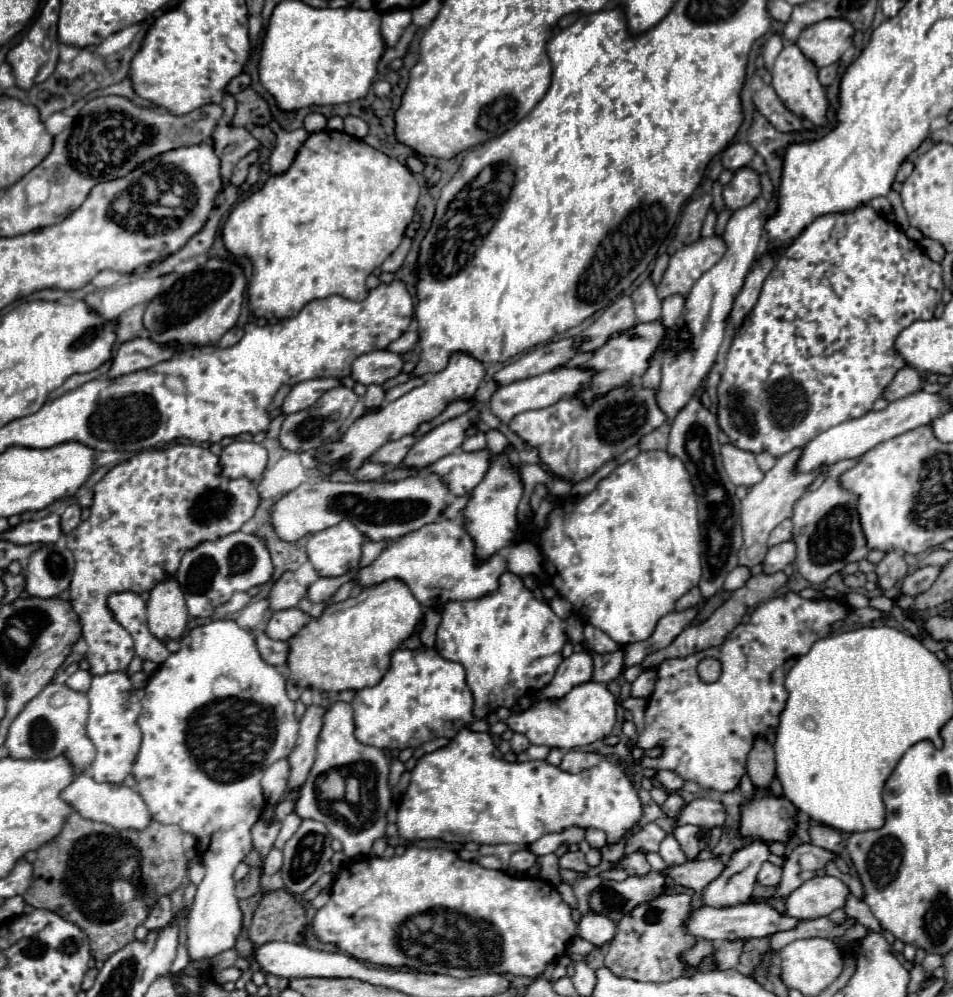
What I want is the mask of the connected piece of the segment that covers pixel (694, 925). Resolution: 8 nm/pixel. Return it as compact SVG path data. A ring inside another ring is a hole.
M749 902L749 904L731 906L731 908L701 906L701 908L693 910L693 916L689 916L689 920L685 920L685 926L689 928L691 936L713 940L717 944L723 940L737 940L737 938L743 938L745 943L749 938L761 938L761 936L771 936L781 930L791 930L797 924L799 924L799 920L773 910L767 902Z

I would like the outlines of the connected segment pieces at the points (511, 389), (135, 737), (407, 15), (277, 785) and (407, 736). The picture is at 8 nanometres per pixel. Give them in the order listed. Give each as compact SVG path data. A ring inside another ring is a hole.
M563 368L559 372L545 372L533 378L525 378L519 382L513 382L509 386L501 386L495 390L495 394L489 400L489 410L501 420L501 424L509 424L511 418L515 418L521 412L527 410L541 410L547 406L553 406L557 400L565 398L565 396L573 396L579 388L583 388L585 384L591 382L593 372L585 372L579 368Z
M113 672L103 676L93 676L91 688L87 692L89 698L89 722L87 736L97 748L97 756L91 764L91 776L97 782L121 784L133 768L133 760L141 746L141 730L139 730L139 714L141 702L131 686L131 680L125 672Z
M389 10L381 16L381 34L387 46L395 46L403 30L411 24L411 10Z
M277 760L275 764L271 764L265 770L265 776L261 780L265 800L281 800L281 796L287 788L287 776L289 776L287 760Z
M421 646L417 650L397 648L391 654L391 664L385 676L369 688L359 690L353 700L353 718L355 718L355 736L361 744L369 744L381 750L405 750L405 748L417 748L433 738L453 738L459 730L467 728L475 716L473 716L473 694L469 692L469 686L465 684L465 668L461 664L453 664L451 660L445 660L439 656L435 648Z

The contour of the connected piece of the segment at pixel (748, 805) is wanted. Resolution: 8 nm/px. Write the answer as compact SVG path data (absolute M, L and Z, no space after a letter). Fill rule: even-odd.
M757 788L753 798L741 806L739 836L765 844L789 842L791 828L799 822L799 810L785 798L773 796L769 788Z

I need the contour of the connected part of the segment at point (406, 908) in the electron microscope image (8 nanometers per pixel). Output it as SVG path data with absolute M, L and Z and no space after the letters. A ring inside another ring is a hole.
M409 846L403 856L393 856L389 860L385 858L363 858L351 864L351 868L343 868L331 886L331 896L329 902L317 910L313 922L311 922L313 934L319 942L329 942L335 944L339 950L347 952L349 956L361 960L361 962L371 962L375 966L385 966L385 968L409 968L417 972L435 972L435 974L447 974L455 978L467 978L475 974L513 974L513 976L539 976L547 964L551 964L555 958L565 954L569 940L575 936L575 922L571 916L571 908L563 902L559 892L545 880L541 878L529 878L529 876L509 876L507 872L501 870L487 870L475 862L465 862L459 858L457 852L447 850L447 848L419 848L419 846Z

